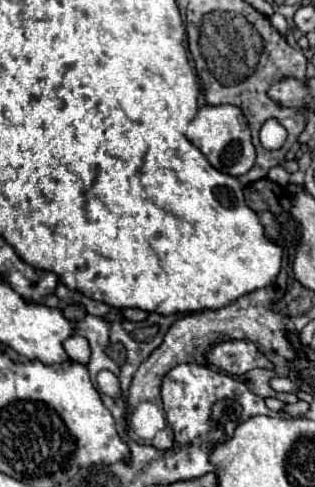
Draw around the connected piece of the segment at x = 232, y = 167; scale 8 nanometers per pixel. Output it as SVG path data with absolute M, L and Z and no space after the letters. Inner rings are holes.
M204 106L198 116L190 122L186 130L186 138L206 156L206 160L220 172L230 176L242 176L254 166L254 146L248 130L248 122L238 106Z

